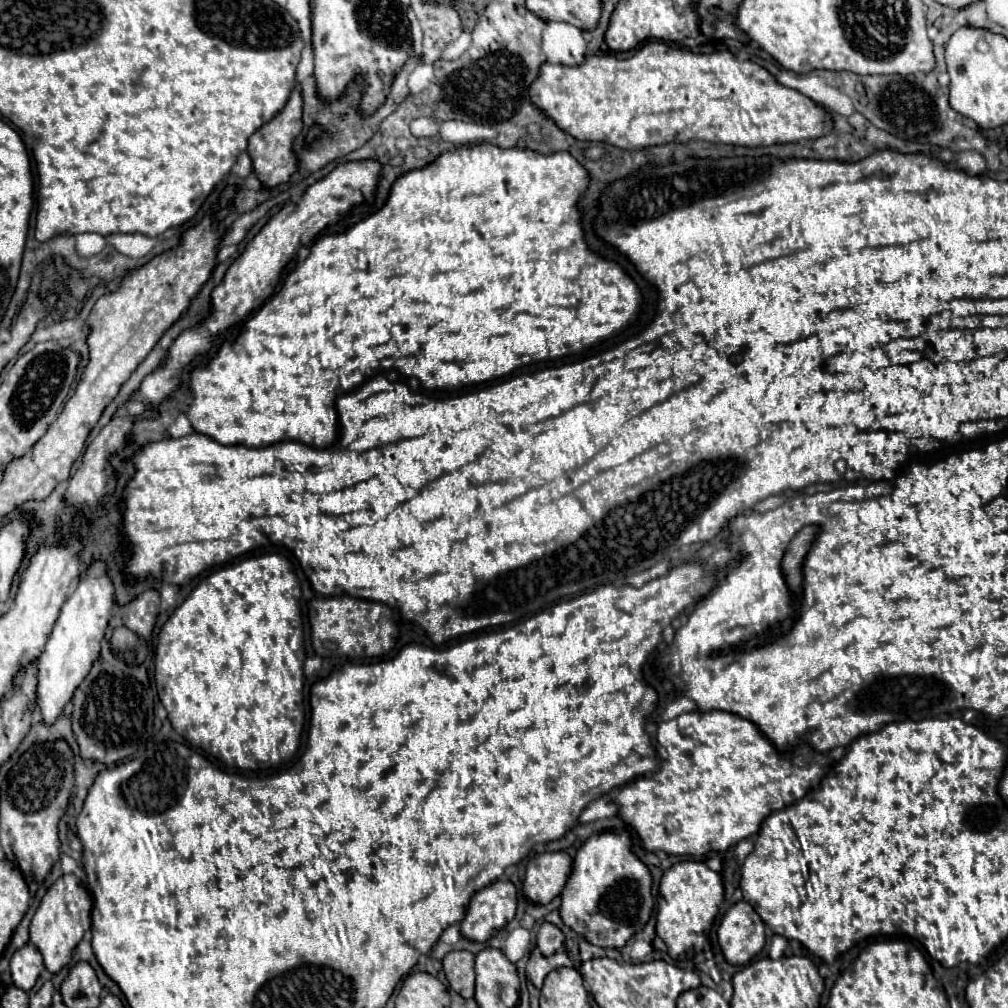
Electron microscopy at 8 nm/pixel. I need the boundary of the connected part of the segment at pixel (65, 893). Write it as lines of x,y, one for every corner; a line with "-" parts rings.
61,875
43,895
39,909
31,919
31,943
41,951
49,973
57,973
71,961
73,949
83,939
85,931
91,929
91,907
93,899
75,875

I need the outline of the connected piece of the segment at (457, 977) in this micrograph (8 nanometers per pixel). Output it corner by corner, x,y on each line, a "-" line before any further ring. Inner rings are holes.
451,951
443,959
443,969
449,985
465,999
471,999
475,993
475,973
473,973
473,953
469,951

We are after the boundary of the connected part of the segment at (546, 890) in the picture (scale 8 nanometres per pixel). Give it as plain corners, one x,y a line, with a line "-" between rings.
563,851
541,853
527,863
527,873
523,881
523,893
539,905
547,905
555,899
571,873
571,857

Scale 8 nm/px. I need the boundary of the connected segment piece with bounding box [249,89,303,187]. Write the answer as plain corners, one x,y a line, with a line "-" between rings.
293,89
287,105
283,107
283,111
279,111
277,117
273,117
269,123
265,123
261,129
257,129
249,137
249,155
253,159
253,169
255,169
257,177
261,179
261,183
267,185
267,187
275,187
279,183
289,181
289,177
297,171
297,161
295,161
295,155
293,155
291,147
293,147
293,139
303,129
301,109
303,109
301,91

